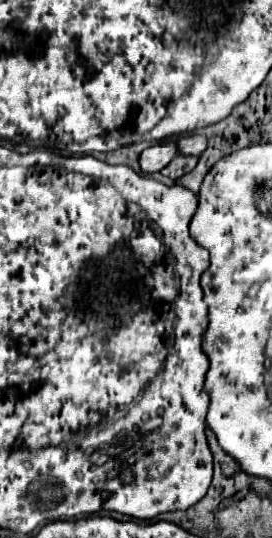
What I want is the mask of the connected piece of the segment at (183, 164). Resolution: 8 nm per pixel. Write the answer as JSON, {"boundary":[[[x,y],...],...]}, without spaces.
{"boundary":[[[177,156],[177,160],[173,160],[169,166],[165,166],[165,168],[161,170],[161,174],[165,174],[165,176],[177,180],[177,178],[181,178],[183,174],[187,174],[189,170],[193,170],[193,168],[197,166],[197,160],[199,160],[197,156]]]}

